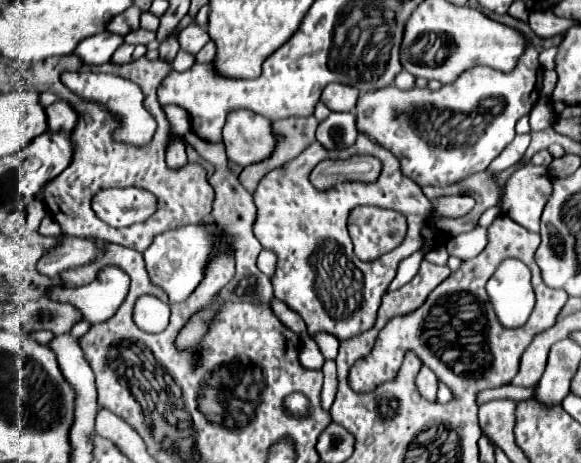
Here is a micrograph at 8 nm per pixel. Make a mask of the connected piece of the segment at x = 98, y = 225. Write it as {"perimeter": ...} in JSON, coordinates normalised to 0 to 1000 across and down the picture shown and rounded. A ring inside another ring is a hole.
{"perimeter":[[[129,117],[91,121],[84,130],[57,138],[46,151],[43,173],[36,177],[36,186],[43,194],[91,199],[102,216],[119,216],[119,225],[126,225],[126,233],[133,233],[133,276],[126,276],[126,285],[122,285],[122,302],[129,315],[126,346],[122,346],[119,363],[112,363],[112,371],[105,371],[105,380],[91,384],[74,406],[74,436],[88,454],[88,467],[98,471],[98,479],[112,505],[126,505],[126,510],[139,510],[139,514],[167,510],[184,523],[208,527],[208,531],[229,536],[236,544],[250,544],[253,531],[260,527],[263,510],[298,497],[298,492],[339,484],[343,475],[349,475],[353,467],[363,462],[363,441],[367,441],[370,415],[367,415],[363,397],[356,393],[353,363],[346,354],[322,350],[318,359],[298,367],[284,354],[284,320],[287,320],[294,281],[291,281],[291,263],[272,220],[269,199],[270,186],[277,181],[277,173],[287,164],[291,151],[294,151],[294,138],[287,138],[277,125],[253,130],[246,121],[246,125],[239,125],[225,138],[212,138],[212,143],[201,143],[191,134],[184,134],[177,143],[150,143]],[[105,156],[184,156],[184,160],[205,160],[205,164],[219,160],[219,168],[236,177],[236,186],[243,190],[250,210],[248,227],[270,263],[270,281],[267,281],[260,307],[243,320],[198,307],[191,298],[191,289],[198,281],[198,263],[188,255],[188,246],[174,229],[167,229],[160,220],[146,220],[136,207],[129,207],[126,199],[119,199],[119,190],[112,190],[102,173]],[[222,402],[260,415],[270,428],[270,458],[253,479],[220,492],[198,495],[177,484],[157,454],[157,428],[174,406],[222,406]]]}

